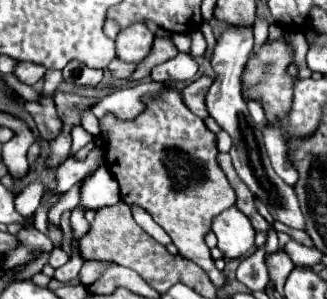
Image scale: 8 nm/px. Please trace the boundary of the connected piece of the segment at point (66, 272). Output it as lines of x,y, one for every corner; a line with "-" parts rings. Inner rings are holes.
73,239
71,247
72,256
65,265
55,270
54,278
62,282
69,282
77,278
79,271
84,263
84,261
79,256
78,249
79,241

